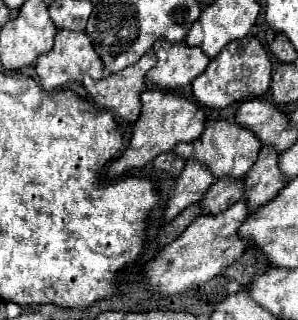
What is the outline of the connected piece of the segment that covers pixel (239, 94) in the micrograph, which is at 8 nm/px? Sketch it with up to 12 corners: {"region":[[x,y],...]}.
{"region":[[263,44],[225,46],[193,80],[193,96],[225,108],[271,84]]}

